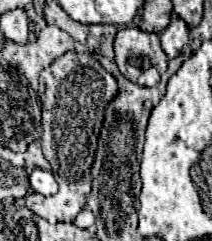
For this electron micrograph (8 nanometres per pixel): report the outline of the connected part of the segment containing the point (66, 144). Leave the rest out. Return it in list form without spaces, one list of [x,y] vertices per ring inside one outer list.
[[[69,51],[55,59],[41,71],[39,97],[43,103],[43,155],[53,167],[53,175],[59,183],[57,195],[25,195],[25,205],[49,223],[75,221],[85,207],[85,199],[91,191],[89,169],[97,149],[97,137],[103,123],[105,105],[117,95],[117,81],[107,73],[91,53]]]

